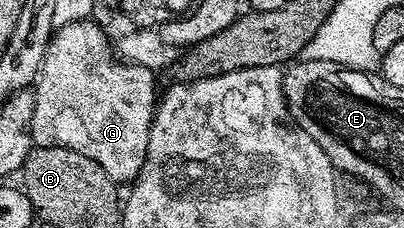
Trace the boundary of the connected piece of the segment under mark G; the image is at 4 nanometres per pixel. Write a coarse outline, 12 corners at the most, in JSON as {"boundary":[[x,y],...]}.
{"boundary":[[93,18],[51,34],[32,84],[34,147],[130,185],[156,75]]}

